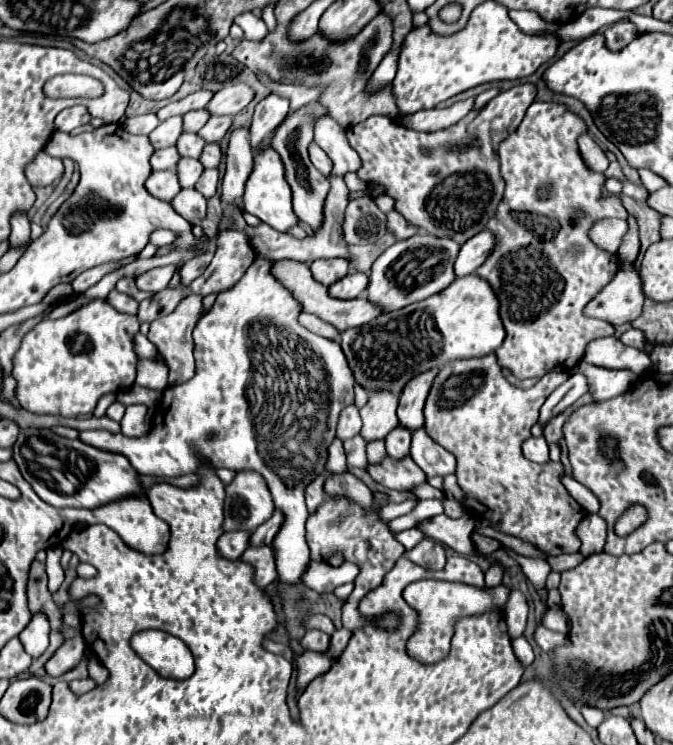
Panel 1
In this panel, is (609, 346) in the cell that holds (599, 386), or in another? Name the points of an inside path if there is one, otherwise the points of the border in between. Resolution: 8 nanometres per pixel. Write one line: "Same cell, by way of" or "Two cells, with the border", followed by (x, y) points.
Two cells, with the border (582, 360), (584, 363), (589, 363), (590, 365), (599, 368), (613, 370), (628, 370), (631, 371), (636, 377)

